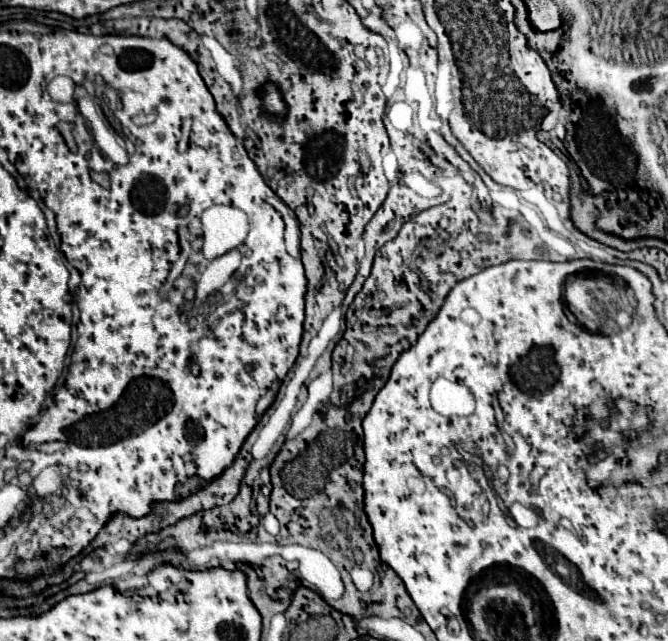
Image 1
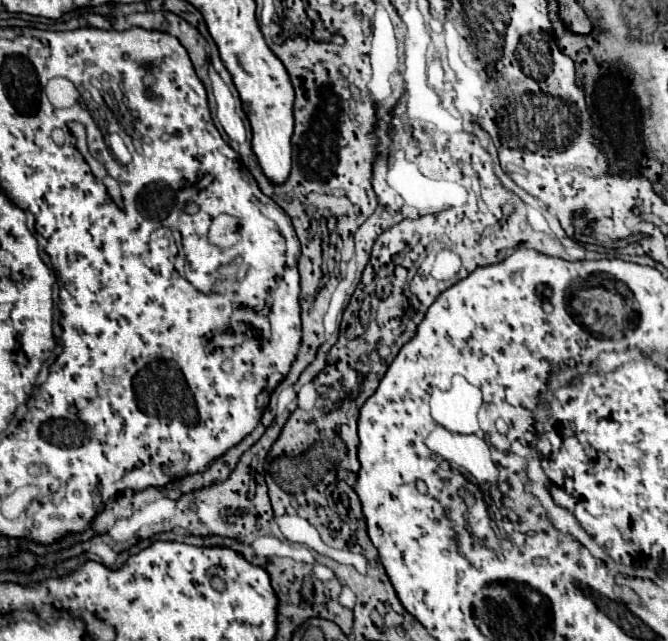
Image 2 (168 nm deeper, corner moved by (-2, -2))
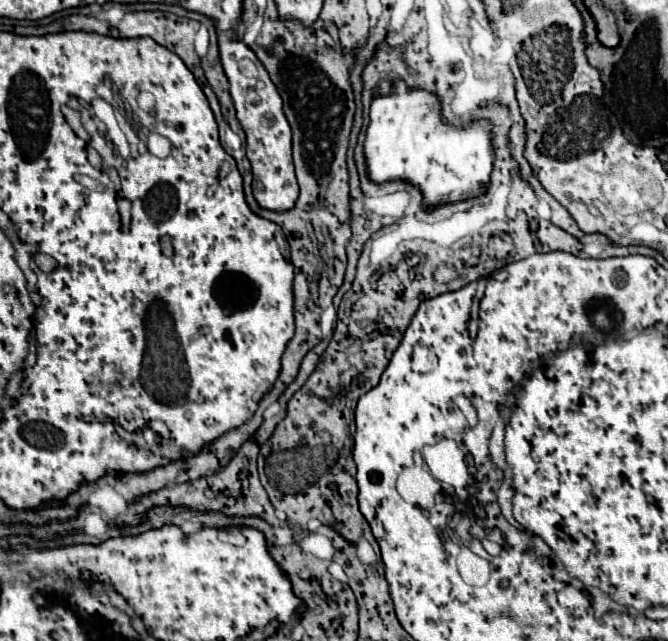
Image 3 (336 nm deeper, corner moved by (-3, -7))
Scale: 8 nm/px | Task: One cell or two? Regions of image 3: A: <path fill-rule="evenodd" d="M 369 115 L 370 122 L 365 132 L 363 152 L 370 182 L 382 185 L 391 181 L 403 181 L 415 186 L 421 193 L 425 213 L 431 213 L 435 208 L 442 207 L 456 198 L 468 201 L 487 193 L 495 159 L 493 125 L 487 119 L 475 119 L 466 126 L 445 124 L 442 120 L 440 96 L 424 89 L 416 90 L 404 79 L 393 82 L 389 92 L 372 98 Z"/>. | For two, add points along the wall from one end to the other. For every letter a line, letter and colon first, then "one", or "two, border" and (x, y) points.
A: one

